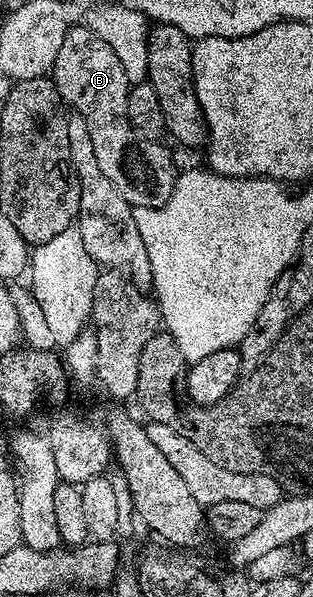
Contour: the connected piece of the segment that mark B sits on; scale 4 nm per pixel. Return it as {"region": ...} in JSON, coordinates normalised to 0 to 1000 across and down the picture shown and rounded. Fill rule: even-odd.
{"region":[[[230,42],[198,67],[198,80],[185,80],[185,94],[166,109],[160,129],[179,139],[208,179],[233,191],[256,191],[262,201],[275,201],[275,214],[288,214],[288,235],[300,235],[300,261],[313,261],[313,275],[339,302],[351,302],[351,308],[377,315],[390,335],[403,335],[425,348],[524,345],[556,322],[569,280],[546,255],[524,246],[521,236],[482,238],[479,233],[457,231],[415,208],[403,188],[415,139],[403,134],[403,121],[390,121],[390,106],[377,102],[377,94],[364,94],[351,82],[351,74],[339,74],[326,60],[304,57],[291,42]]]}

